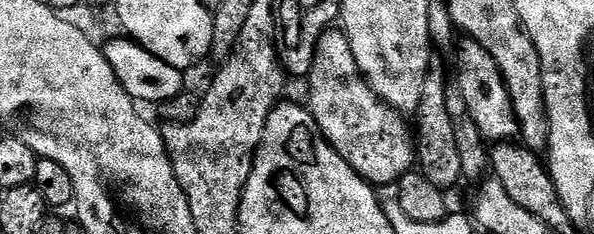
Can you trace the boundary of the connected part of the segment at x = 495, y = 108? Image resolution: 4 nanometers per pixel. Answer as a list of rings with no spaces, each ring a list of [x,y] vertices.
[[[466,38],[458,47],[456,73],[468,111],[485,141],[490,144],[514,142],[520,134],[516,108],[512,106],[512,96],[509,95],[504,76],[500,68],[496,68],[496,60],[492,60],[488,48],[484,48],[476,40]]]

